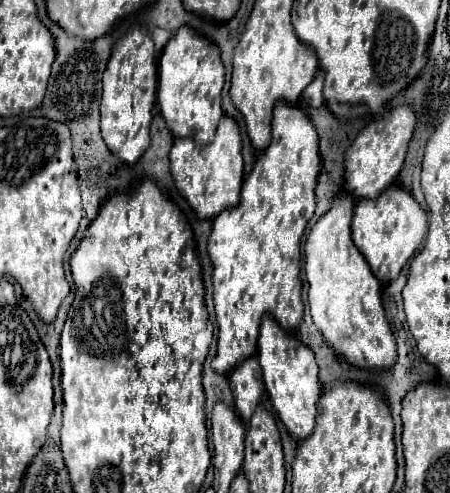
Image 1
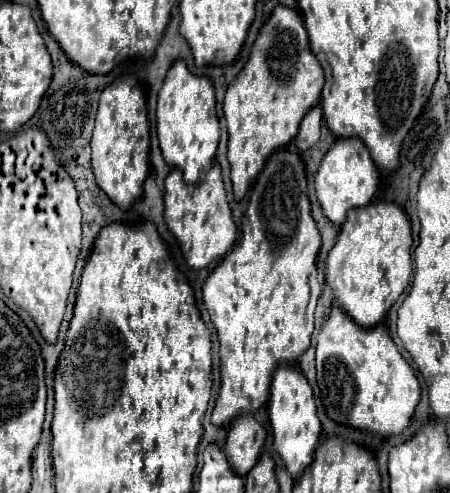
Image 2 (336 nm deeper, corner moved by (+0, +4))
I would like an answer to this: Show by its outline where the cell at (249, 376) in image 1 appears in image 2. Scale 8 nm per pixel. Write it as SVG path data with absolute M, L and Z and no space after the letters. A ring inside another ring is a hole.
M253 415L237 417L227 435L225 455L239 477L245 477L259 461L261 447L265 441L265 429L255 421Z

